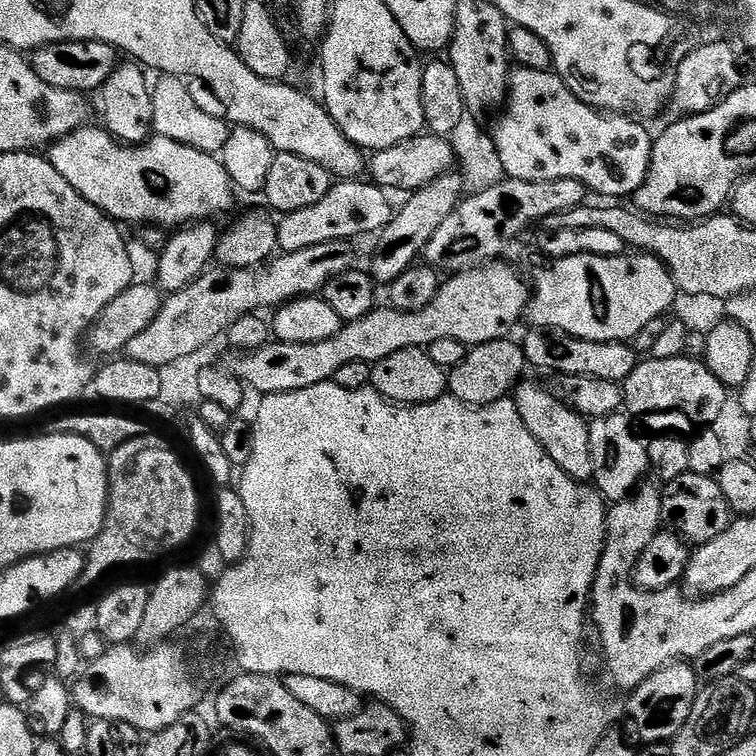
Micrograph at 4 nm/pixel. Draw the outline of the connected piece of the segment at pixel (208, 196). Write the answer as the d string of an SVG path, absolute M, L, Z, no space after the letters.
M92 127L79 128L57 140L47 149L46 159L86 202L121 225L148 223L160 230L175 230L201 220L215 221L231 210L234 185L213 153L157 135L143 144L122 144L107 128Z

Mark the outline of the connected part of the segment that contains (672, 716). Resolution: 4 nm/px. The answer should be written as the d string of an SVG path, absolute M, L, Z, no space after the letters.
M677 662L659 668L631 689L628 700L628 716L636 727L636 732L648 744L670 742L686 726L686 718L690 718L690 710L696 701L698 681L696 671L691 663Z

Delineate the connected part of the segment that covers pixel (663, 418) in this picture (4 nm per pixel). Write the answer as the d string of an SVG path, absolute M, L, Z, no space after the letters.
M686 355L661 360L641 359L634 374L624 380L622 387L623 411L637 421L640 419L646 427L653 428L651 431L656 434L664 434L669 430L688 434L693 430L707 429L730 399L729 389L718 382L718 378L714 378L707 363L703 359Z

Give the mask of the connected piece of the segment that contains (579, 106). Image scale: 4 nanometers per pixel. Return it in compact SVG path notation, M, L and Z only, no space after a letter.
M517 67L511 73L508 99L499 116L500 121L497 122L496 129L491 129L490 135L509 180L550 182L554 179L574 179L582 182L589 193L628 198L635 197L642 182L646 182L652 161L653 133L648 133L640 125L643 123L639 119L591 108L570 91L564 79L557 76L555 71L543 72Z

